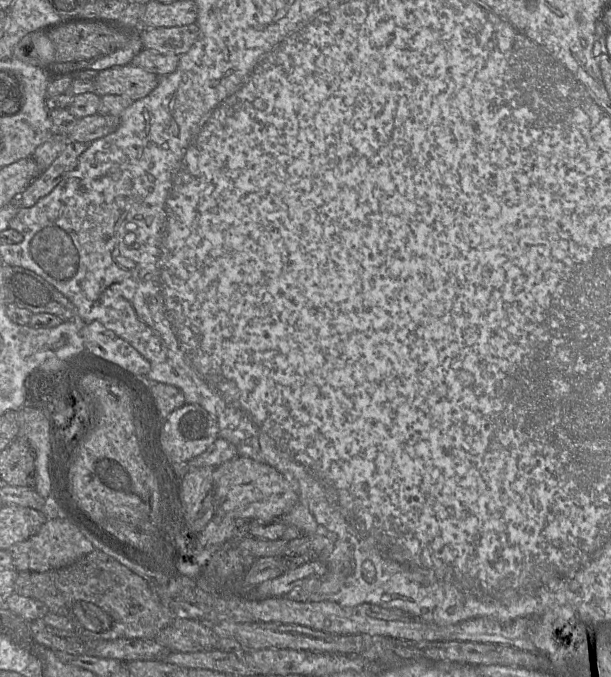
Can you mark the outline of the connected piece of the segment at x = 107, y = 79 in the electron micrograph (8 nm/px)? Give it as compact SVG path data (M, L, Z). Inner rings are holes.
M132 64L114 66L99 71L94 79L94 89L99 96L128 96L133 101L150 94L160 77Z

